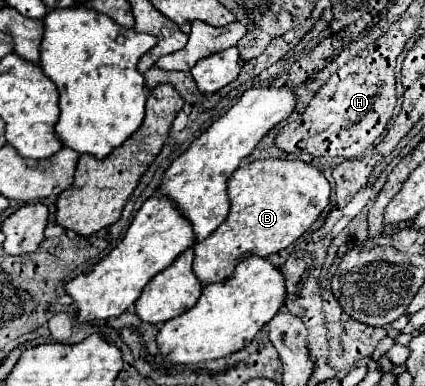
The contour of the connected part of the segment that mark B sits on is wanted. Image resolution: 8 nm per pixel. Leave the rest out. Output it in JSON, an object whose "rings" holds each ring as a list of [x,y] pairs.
{"rings":[[[258,159],[238,167],[228,179],[230,213],[226,221],[210,237],[194,245],[194,275],[202,285],[224,281],[248,253],[268,257],[286,249],[310,229],[328,205],[328,197],[330,183],[316,167],[304,161]]]}

